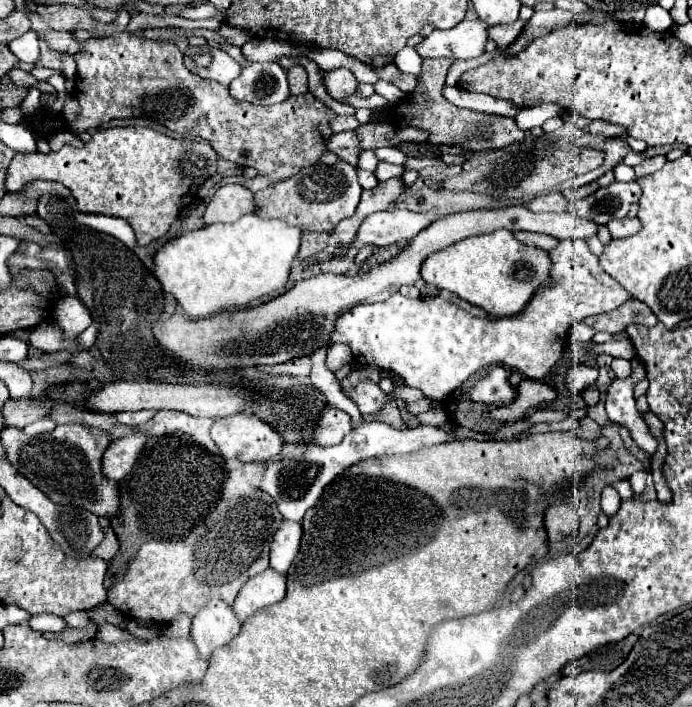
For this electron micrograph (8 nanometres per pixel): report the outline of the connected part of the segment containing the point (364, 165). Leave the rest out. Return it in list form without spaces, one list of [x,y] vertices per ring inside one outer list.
[[[363,151],[361,153],[361,159],[359,159],[359,169],[367,169],[367,171],[373,171],[375,167],[377,167],[377,155],[375,155],[375,151]]]

